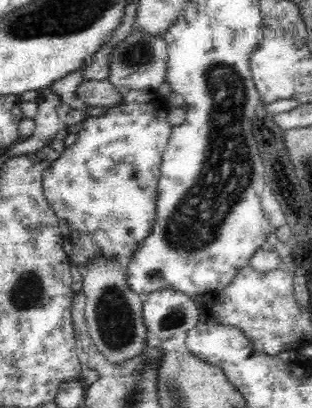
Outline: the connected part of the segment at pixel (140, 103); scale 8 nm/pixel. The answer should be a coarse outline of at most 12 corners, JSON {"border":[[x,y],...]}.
{"border":[[122,90],[44,174],[72,265],[128,261],[156,217],[171,106]]}

